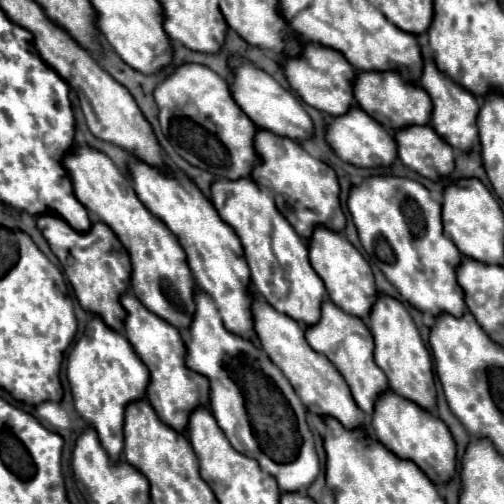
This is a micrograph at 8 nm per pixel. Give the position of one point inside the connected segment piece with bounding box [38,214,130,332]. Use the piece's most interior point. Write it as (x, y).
(96, 265)

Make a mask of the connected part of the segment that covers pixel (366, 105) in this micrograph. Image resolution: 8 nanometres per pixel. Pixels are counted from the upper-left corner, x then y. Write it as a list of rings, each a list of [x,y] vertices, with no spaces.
[[[358,72],[354,96],[360,108],[386,130],[402,130],[406,124],[430,124],[430,96],[424,88],[406,84],[396,72]]]

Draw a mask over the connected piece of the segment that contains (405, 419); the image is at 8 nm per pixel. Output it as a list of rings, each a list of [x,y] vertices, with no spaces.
[[[386,392],[376,402],[376,410],[372,416],[372,434],[398,458],[412,460],[436,484],[448,484],[456,472],[456,442],[448,426],[436,414],[398,394]]]

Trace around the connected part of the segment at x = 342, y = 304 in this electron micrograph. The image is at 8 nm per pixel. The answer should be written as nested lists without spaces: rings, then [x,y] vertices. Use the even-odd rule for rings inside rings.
[[[326,228],[314,230],[308,248],[312,268],[324,280],[330,300],[334,300],[334,304],[338,304],[338,308],[342,308],[346,314],[368,320],[370,308],[374,306],[374,300],[378,300],[378,290],[374,284],[374,274],[364,256],[346,240],[344,234],[336,234]]]

